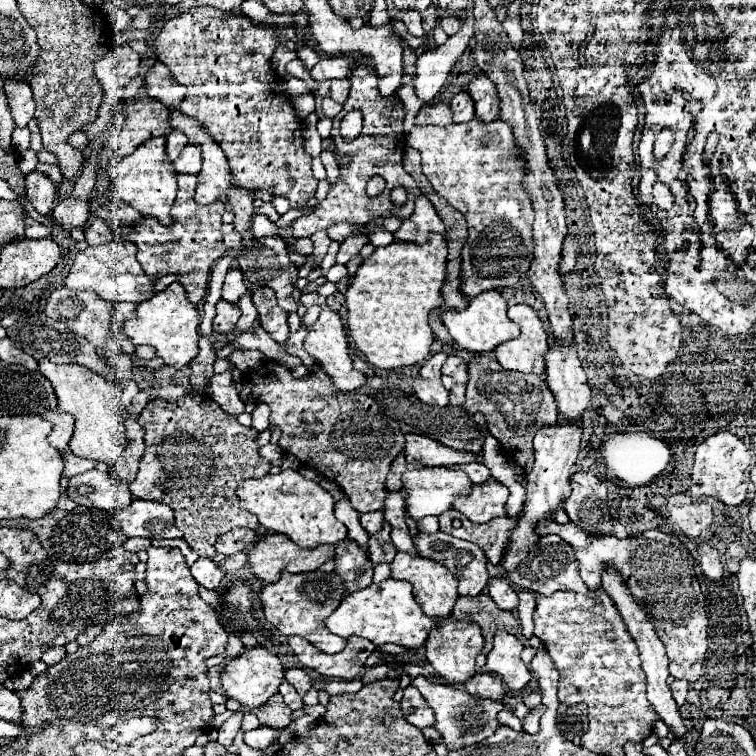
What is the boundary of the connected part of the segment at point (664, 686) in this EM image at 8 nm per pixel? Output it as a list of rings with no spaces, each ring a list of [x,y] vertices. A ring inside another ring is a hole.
[[[605,566],[603,572],[601,572],[601,584],[603,584],[603,590],[613,598],[619,614],[623,616],[623,622],[627,624],[627,630],[631,632],[637,648],[639,648],[639,656],[641,656],[641,662],[643,662],[643,670],[647,674],[647,698],[651,702],[651,706],[657,710],[659,718],[669,726],[669,732],[673,734],[673,738],[681,740],[685,736],[685,726],[683,726],[683,720],[679,716],[679,708],[671,696],[671,690],[669,690],[669,684],[667,684],[667,678],[669,678],[669,670],[667,670],[667,654],[665,654],[665,646],[661,644],[651,620],[645,616],[645,612],[639,608],[637,600],[631,596],[629,588],[625,586],[625,578],[611,566]]]

